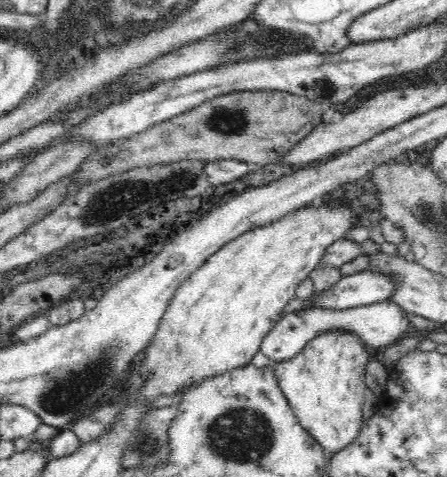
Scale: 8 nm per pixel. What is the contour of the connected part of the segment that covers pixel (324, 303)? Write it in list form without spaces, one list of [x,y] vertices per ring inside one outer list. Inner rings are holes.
[[[366,269],[343,276],[328,290],[315,291],[308,299],[314,308],[342,310],[389,300],[396,288],[396,279]]]

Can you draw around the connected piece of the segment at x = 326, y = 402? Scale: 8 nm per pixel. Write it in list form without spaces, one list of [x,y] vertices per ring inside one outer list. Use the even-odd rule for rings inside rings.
[[[342,328],[318,334],[294,358],[272,363],[278,385],[284,391],[297,421],[322,446],[328,458],[352,444],[364,425],[362,407],[369,358],[365,344],[353,332]]]

